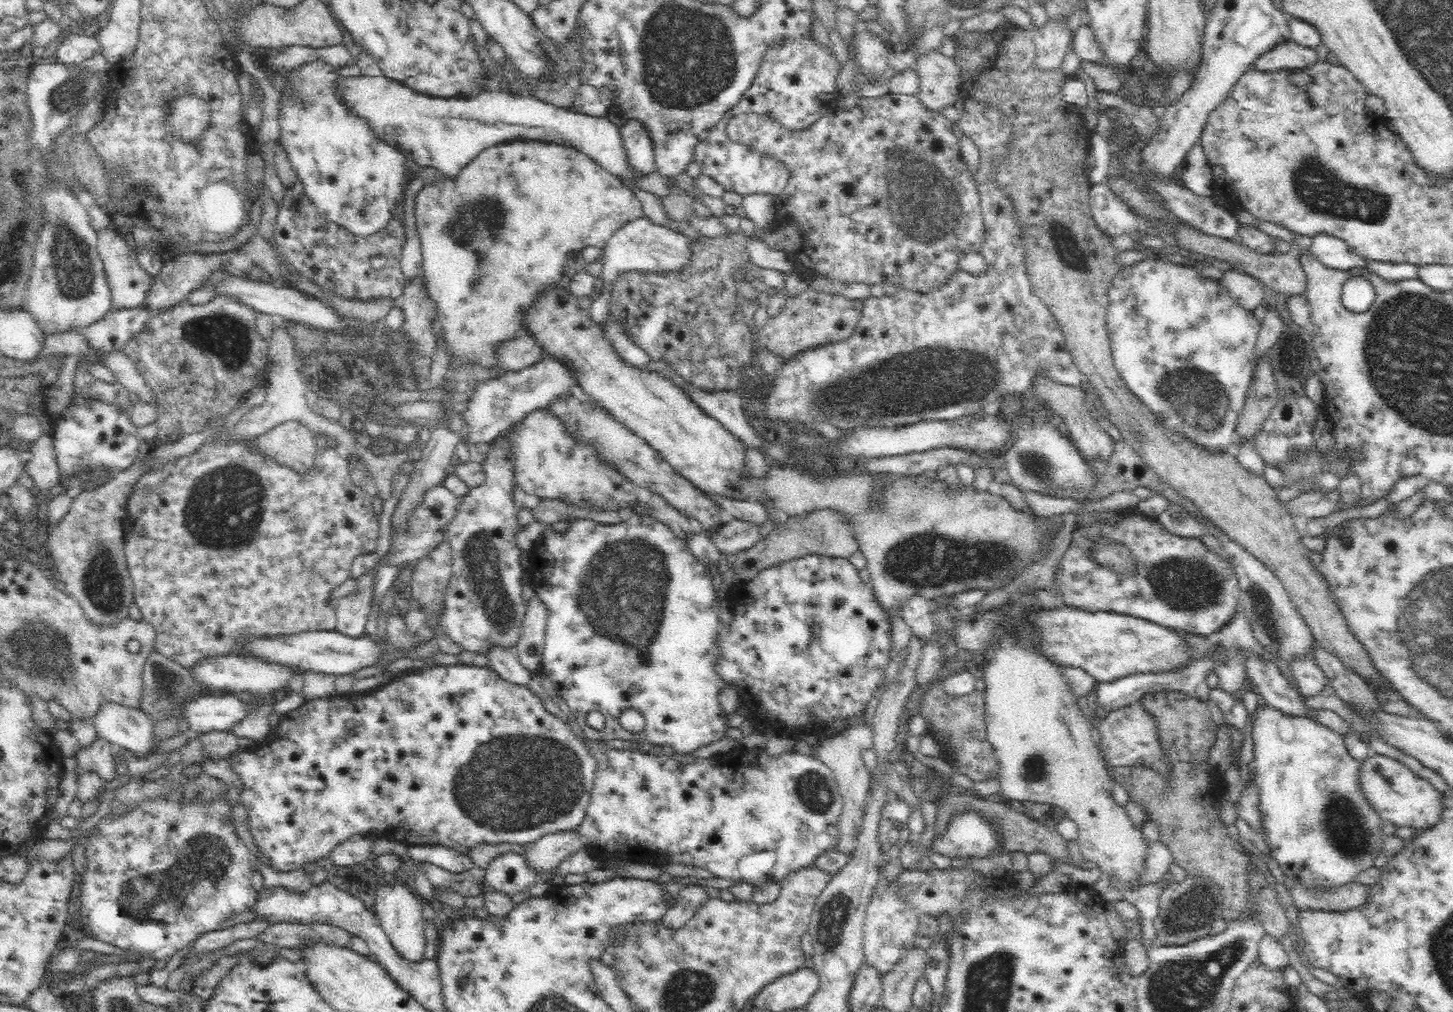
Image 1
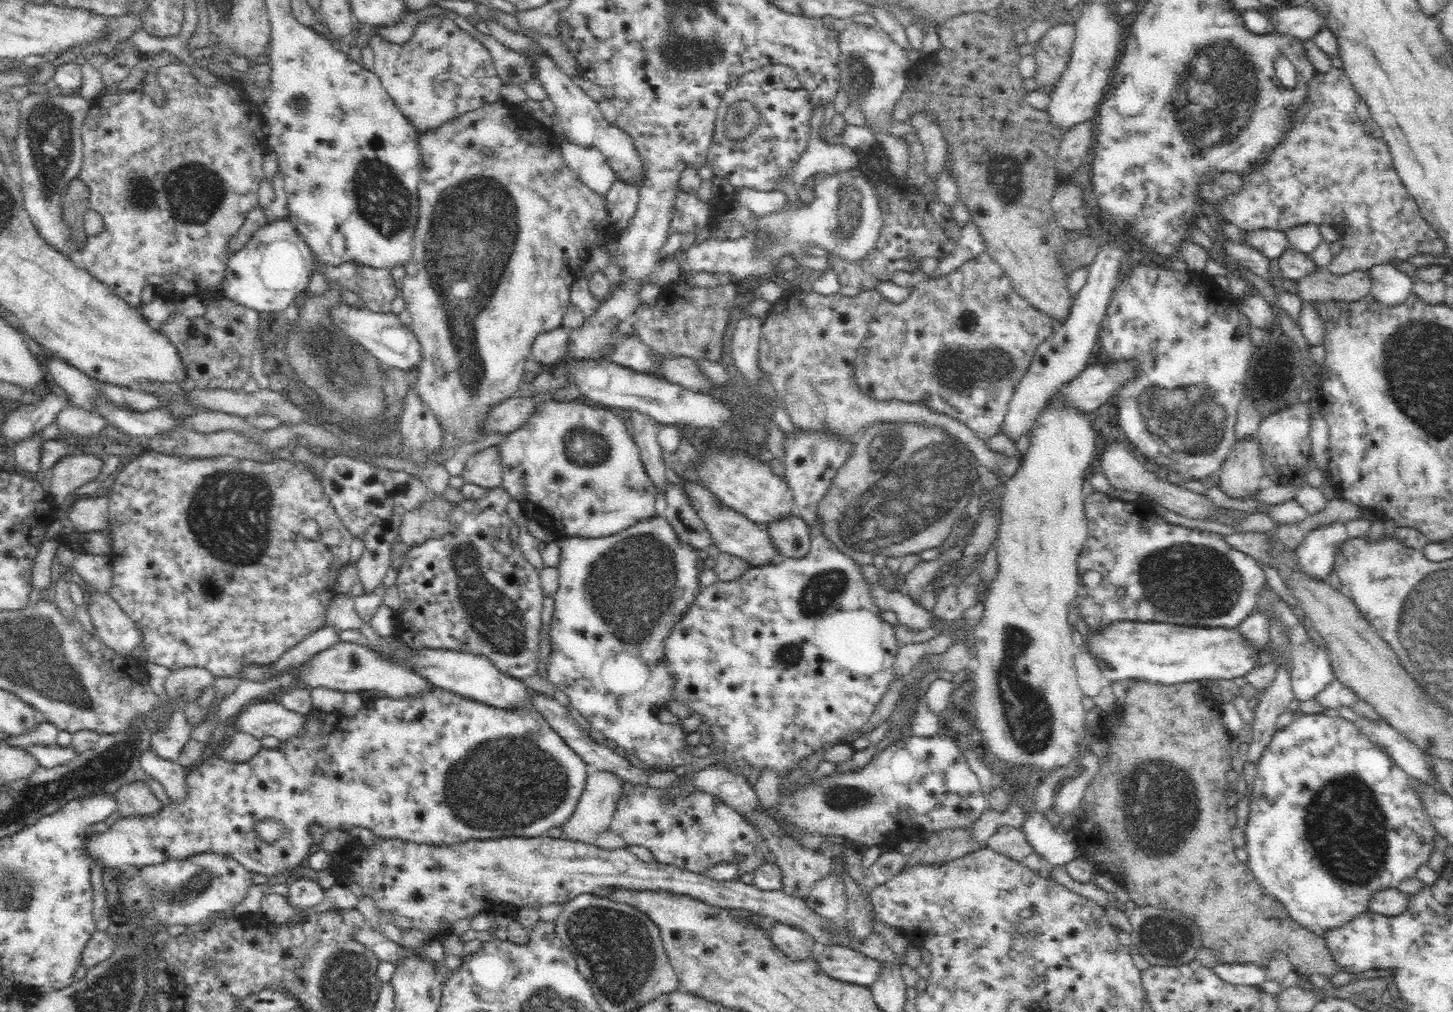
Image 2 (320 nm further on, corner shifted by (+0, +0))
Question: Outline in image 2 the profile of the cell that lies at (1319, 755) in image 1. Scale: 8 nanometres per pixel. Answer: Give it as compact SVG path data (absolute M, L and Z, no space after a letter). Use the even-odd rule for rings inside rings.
M1322 712L1317 714L1301 714L1287 727L1280 727L1272 737L1270 744L1266 746L1260 760L1256 763L1255 787L1249 801L1249 819L1245 828L1245 850L1248 853L1247 863L1258 876L1258 880L1264 884L1268 893L1273 893L1278 901L1286 906L1292 917L1296 917L1302 925L1316 931L1329 930L1340 927L1352 918L1367 911L1367 901L1379 889L1395 888L1402 880L1402 876L1415 876L1417 869L1429 859L1430 852L1434 849L1434 829L1430 819L1426 818L1420 799L1416 793L1412 793L1412 787L1408 785L1409 777L1398 765L1395 765L1386 755L1386 751L1358 733L1358 729L1352 723L1342 717L1328 717Z

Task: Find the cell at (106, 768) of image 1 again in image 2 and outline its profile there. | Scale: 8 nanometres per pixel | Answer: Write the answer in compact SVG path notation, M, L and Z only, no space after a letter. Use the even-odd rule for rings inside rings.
M144 781L126 783L118 788L115 795L120 814L148 814L156 812L162 806L162 802Z

